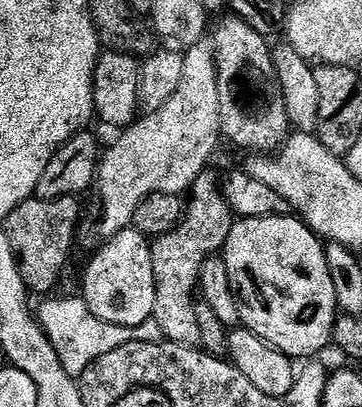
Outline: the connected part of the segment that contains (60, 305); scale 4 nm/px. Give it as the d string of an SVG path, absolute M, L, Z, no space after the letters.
M81 296L54 298L50 297L41 302L43 304L40 309L37 308L36 318L56 349L65 372L74 378L78 379L94 360L118 347L120 343L149 343L157 342L161 338L161 324L157 318L151 317L136 327L119 327L115 330L117 336L108 336L109 324L93 316Z

